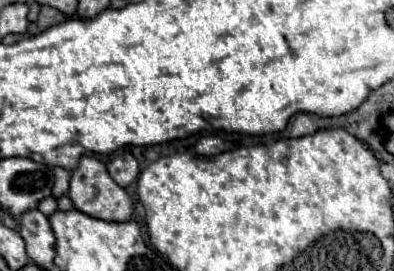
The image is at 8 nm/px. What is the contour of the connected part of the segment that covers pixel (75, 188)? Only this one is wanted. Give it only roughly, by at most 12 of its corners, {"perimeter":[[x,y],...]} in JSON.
{"perimeter":[[85,155],[73,171],[75,209],[129,221],[133,201],[107,167]]}

